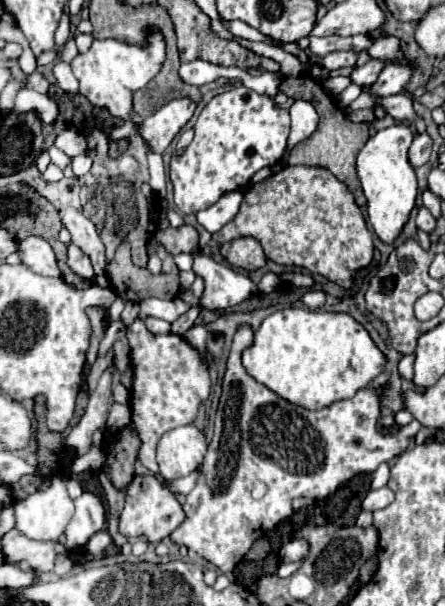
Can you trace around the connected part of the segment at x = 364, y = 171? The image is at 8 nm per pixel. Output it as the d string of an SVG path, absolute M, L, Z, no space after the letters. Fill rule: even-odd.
M398 124L378 130L374 136L368 138L364 148L358 152L356 170L368 200L368 220L374 232L378 234L378 238L386 244L392 244L398 238L416 202L418 182L416 182L416 172L408 162L408 148L412 140L414 140L412 130L406 124Z

